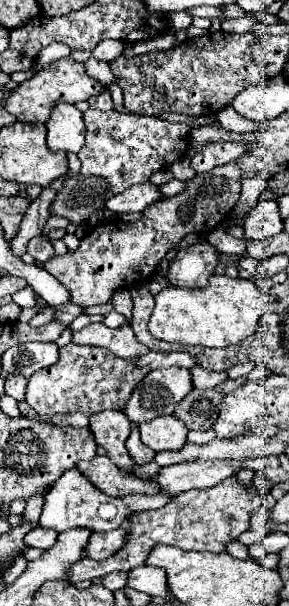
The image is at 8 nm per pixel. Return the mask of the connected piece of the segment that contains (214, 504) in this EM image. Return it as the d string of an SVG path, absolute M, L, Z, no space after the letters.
M235 476L223 480L221 484L213 488L203 490L189 490L181 496L171 498L163 508L159 510L145 510L135 512L131 520L127 520L127 544L119 552L115 552L107 560L85 560L81 558L77 564L73 564L69 572L69 580L73 584L81 580L95 580L109 572L123 570L129 572L141 564L145 564L149 552L157 544L177 546L181 550L203 550L203 552L223 552L225 546L233 540L237 540L239 534L243 534L249 528L251 514L261 506L263 496L245 484L239 484Z

